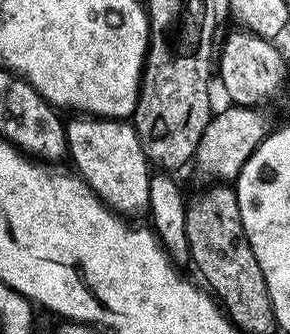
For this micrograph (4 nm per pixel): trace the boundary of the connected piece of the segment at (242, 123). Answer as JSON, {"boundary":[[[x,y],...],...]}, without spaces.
{"boundary":[[[229,104],[228,109],[213,112],[210,123],[206,127],[206,131],[202,131],[202,139],[196,148],[194,165],[200,168],[200,173],[212,183],[232,183],[235,182],[237,175],[242,171],[242,167],[246,163],[246,159],[250,159],[250,155],[254,155],[254,151],[264,140],[268,138],[270,130],[273,128],[274,122],[264,114],[263,108],[255,105],[233,105]]]}

